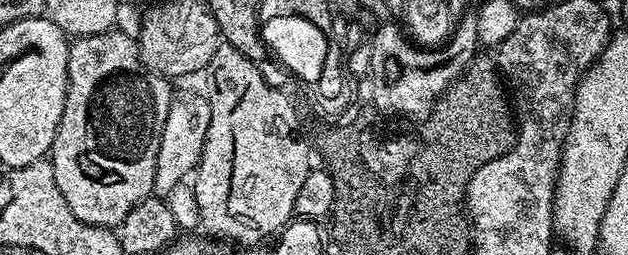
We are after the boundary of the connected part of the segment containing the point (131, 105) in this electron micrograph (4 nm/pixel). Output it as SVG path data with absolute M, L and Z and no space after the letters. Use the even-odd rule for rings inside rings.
M120 29L78 36L67 49L67 96L59 128L49 152L61 197L81 221L118 228L133 205L155 191L157 149L169 113L172 85L164 76L147 70L139 59L136 40Z

